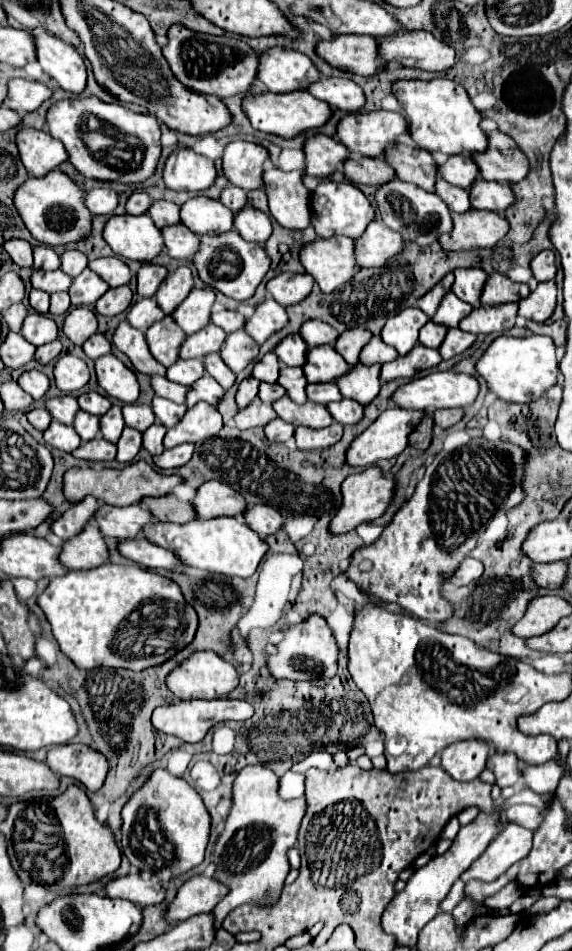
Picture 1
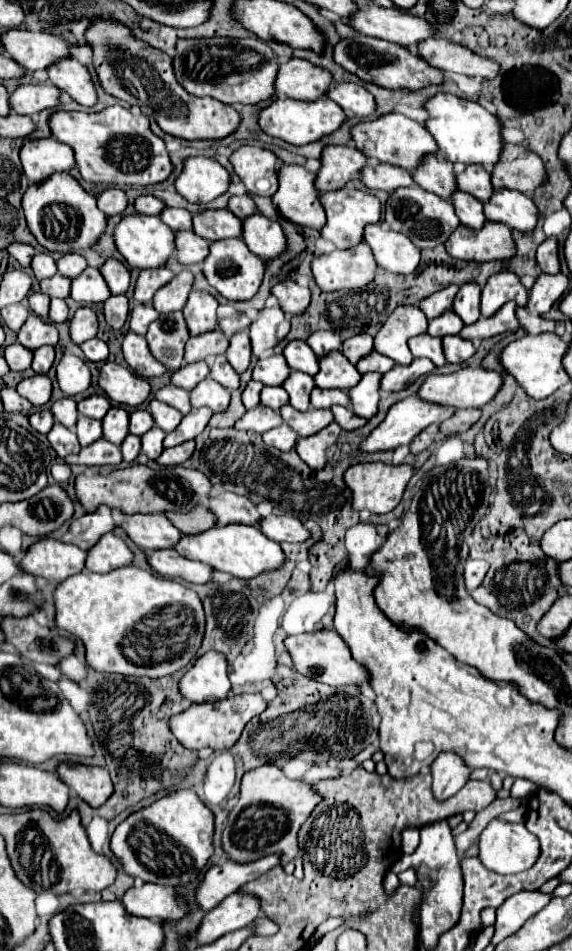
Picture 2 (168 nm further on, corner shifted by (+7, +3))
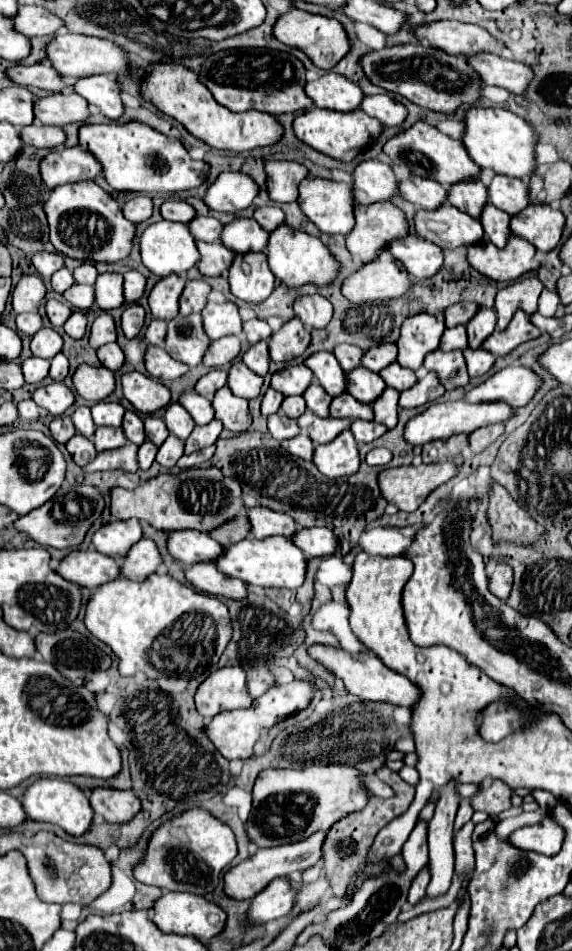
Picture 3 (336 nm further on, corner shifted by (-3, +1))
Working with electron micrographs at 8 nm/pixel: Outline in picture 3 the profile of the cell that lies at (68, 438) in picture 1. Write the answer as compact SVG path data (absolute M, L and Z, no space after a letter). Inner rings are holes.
M76 433L68 443L66 443L66 449L68 453L72 455L74 463L84 467L88 461L92 461L96 457L96 449L94 449L94 443L90 439L86 439L84 435Z

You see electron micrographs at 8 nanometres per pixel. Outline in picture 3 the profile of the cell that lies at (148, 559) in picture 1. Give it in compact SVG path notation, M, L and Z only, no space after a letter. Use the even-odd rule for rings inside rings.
M200 563L186 569L186 581L198 591L210 595L224 595L230 599L244 599L246 585L240 579L228 577L216 569L214 563Z

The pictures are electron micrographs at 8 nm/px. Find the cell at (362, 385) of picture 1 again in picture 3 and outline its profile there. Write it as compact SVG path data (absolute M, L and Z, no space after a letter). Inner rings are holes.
M388 387L380 397L376 397L376 401L372 403L376 423L386 425L388 429L392 429L398 423L398 395L400 393L396 389Z

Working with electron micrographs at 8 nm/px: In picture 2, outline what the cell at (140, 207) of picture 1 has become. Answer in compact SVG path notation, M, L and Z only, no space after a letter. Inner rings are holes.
M142 195L136 199L134 203L136 211L138 213L144 213L144 215L160 215L164 211L164 203L158 199L158 197L152 197L152 195Z

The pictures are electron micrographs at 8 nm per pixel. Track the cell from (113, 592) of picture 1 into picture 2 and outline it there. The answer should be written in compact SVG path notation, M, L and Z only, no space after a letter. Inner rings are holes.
M128 565L110 573L78 573L62 581L54 591L56 625L78 637L86 647L86 659L96 671L136 675L136 677L166 677L196 659L196 651L204 639L204 607L200 597L186 585Z

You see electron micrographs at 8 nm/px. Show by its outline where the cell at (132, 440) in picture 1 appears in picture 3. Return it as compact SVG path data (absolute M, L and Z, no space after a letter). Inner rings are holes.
M144 441L138 449L138 461L140 461L140 469L148 469L156 457L158 447L152 441Z

